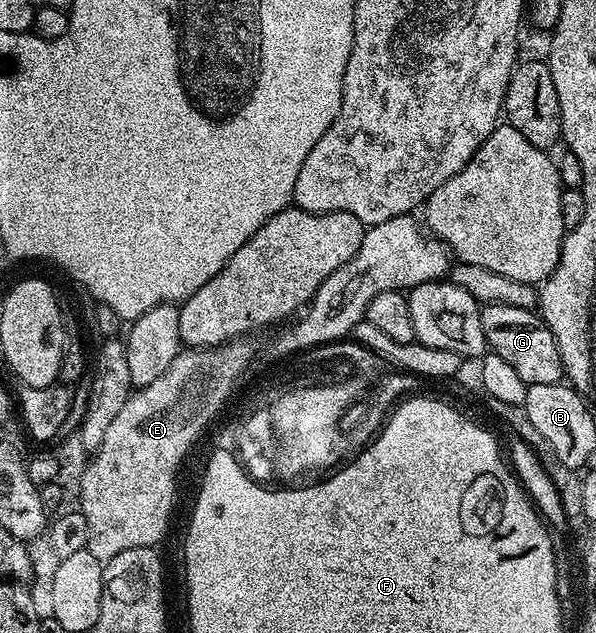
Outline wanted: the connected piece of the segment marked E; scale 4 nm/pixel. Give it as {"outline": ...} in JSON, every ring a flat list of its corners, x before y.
{"outline":[[249,339,226,341,220,347,208,349,186,348,155,379,155,383,140,386,130,393,123,411,115,415,103,443,92,454,89,466,81,473,80,513,86,517,89,528,88,548,95,559,103,563,111,560,119,551,131,547,157,547,169,533,169,520,173,517,173,500,177,497,177,472,181,469,181,460,189,453,200,433,206,432,214,424,224,405,222,397,229,392,234,379,239,379,253,361,253,345]]}

